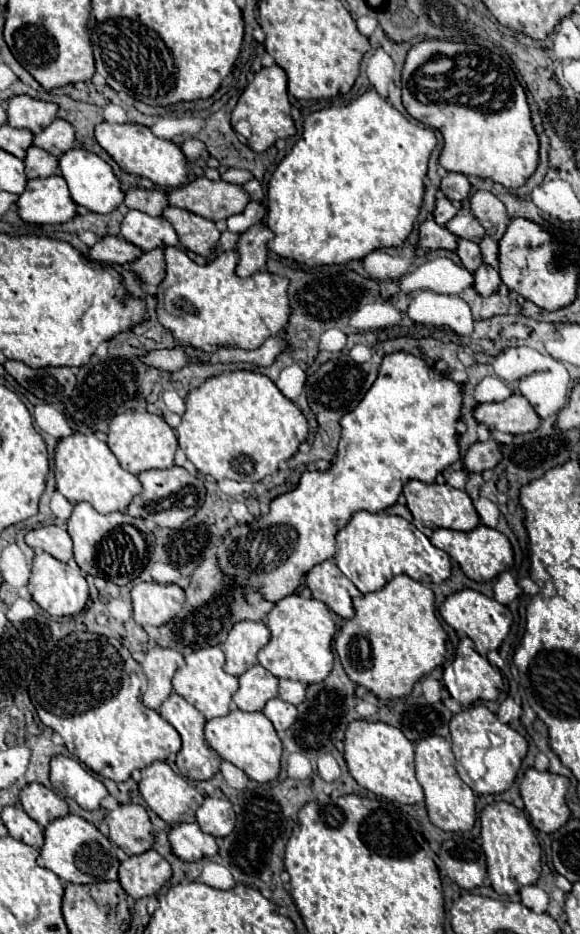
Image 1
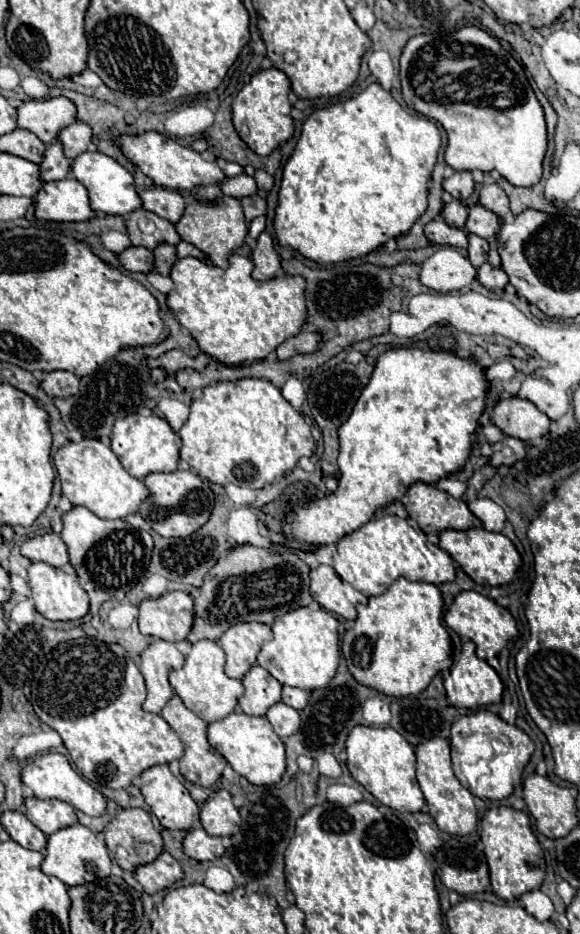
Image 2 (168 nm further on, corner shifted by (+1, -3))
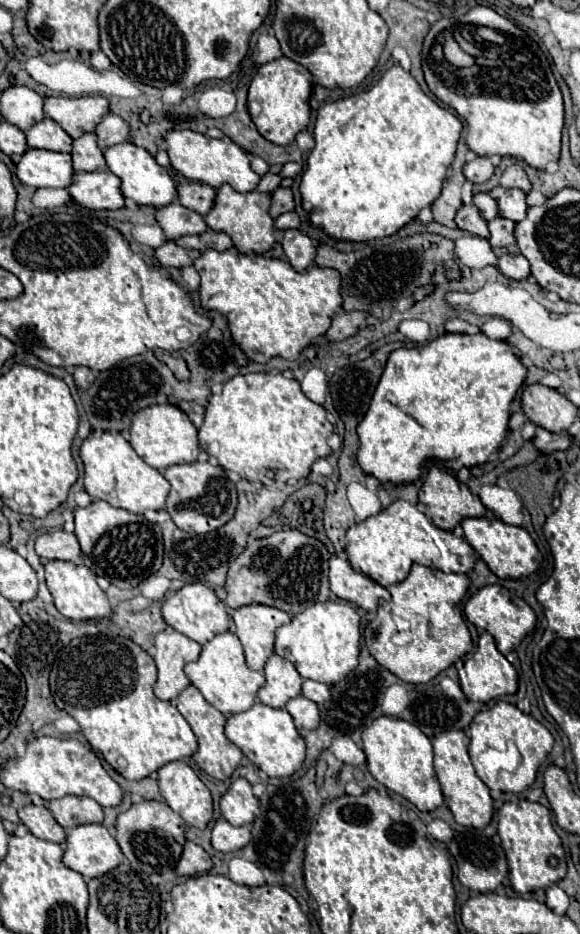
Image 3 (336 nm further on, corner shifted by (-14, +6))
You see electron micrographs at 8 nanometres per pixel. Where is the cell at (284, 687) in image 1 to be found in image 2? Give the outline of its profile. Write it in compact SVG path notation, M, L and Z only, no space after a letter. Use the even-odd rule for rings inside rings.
M282 687L282 701L294 709L304 709L304 705L308 703L308 691L304 689L296 689L296 687Z

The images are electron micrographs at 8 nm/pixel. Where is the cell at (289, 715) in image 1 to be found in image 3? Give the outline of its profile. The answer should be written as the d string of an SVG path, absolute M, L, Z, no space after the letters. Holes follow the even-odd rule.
M297 696L293 700L289 700L287 704L287 712L293 716L297 728L307 728L307 730L315 730L321 722L319 718L319 708L315 702L307 700L305 696Z

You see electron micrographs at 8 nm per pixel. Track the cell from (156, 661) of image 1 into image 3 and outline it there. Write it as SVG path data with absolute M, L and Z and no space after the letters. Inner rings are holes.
M165 628L155 636L155 650L155 664L159 668L155 696L159 700L175 702L177 696L189 686L183 666L199 658L201 644L173 628Z

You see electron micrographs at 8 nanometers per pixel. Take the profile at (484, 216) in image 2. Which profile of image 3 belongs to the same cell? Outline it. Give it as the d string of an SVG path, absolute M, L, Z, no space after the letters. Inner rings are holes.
M509 188L499 200L499 210L501 210L501 216L513 220L513 222L521 222L525 216L527 216L527 194L519 188Z

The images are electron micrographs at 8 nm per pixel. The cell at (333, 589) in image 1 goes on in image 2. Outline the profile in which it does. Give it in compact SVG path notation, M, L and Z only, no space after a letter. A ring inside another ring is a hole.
M318 565L310 571L310 593L330 613L336 613L348 621L356 619L356 605L367 604L368 598L344 583L330 565Z

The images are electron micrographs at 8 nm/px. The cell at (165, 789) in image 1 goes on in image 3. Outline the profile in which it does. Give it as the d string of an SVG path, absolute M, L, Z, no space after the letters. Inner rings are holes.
M177 760L165 764L157 774L161 796L167 800L169 808L177 812L189 826L201 830L207 828L213 818L213 800L195 770Z

